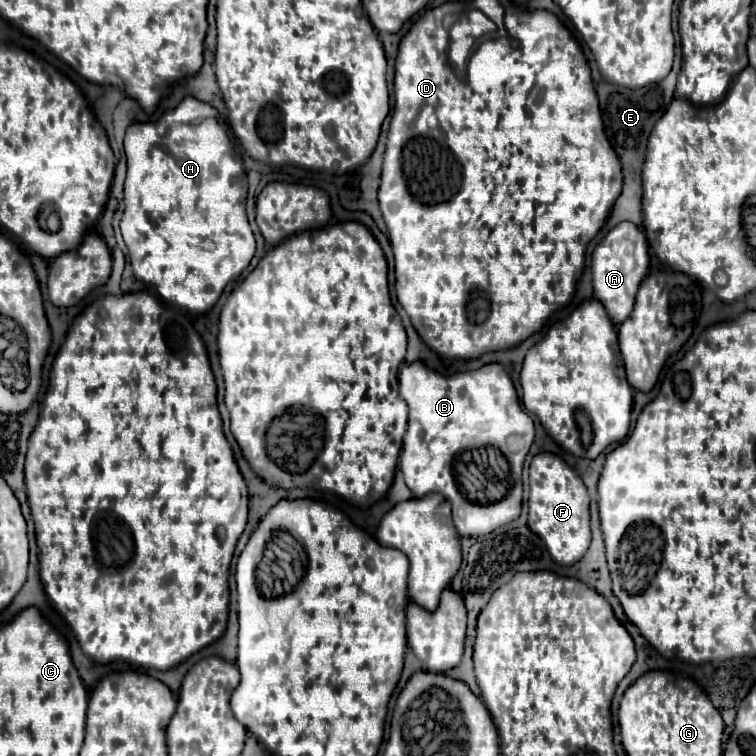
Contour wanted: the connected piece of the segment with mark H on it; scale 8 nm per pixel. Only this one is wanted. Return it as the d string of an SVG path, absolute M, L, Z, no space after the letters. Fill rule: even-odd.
M188 96L158 122L132 124L124 138L128 176L124 184L126 210L120 230L128 246L134 276L152 284L166 302L200 314L212 310L226 284L246 270L256 252L256 240L246 218L248 182L242 156L232 150L226 128L216 124L216 120L218 112L210 104Z

